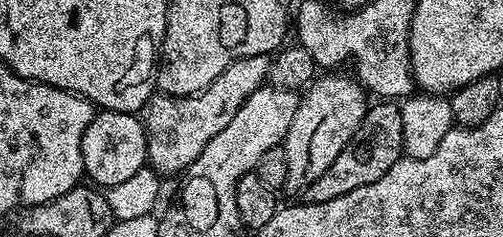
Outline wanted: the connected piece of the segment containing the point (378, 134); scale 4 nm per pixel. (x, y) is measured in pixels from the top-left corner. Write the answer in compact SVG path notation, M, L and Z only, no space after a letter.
M377 101L369 108L365 120L359 125L355 137L335 157L335 165L319 177L319 181L311 181L311 185L303 192L304 202L322 203L332 201L335 197L343 197L351 193L351 189L363 189L363 185L371 185L395 165L395 161L402 158L403 152L403 117L400 106L393 101Z

